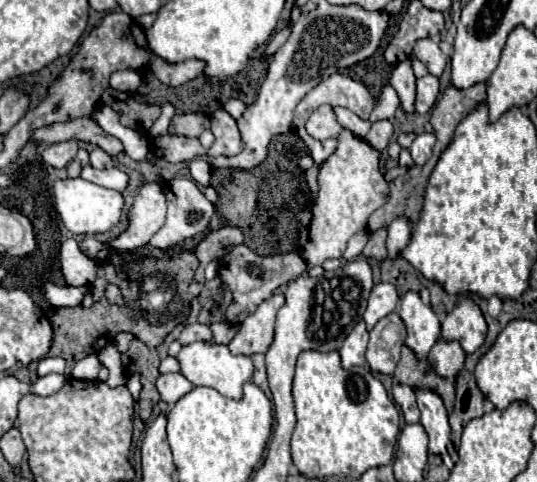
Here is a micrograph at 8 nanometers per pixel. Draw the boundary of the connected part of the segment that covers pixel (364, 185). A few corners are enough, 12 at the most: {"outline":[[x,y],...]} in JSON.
{"outline":[[331,105],[311,137],[339,137],[319,201],[299,215],[309,267],[343,255],[387,201],[379,151],[343,129]]}

